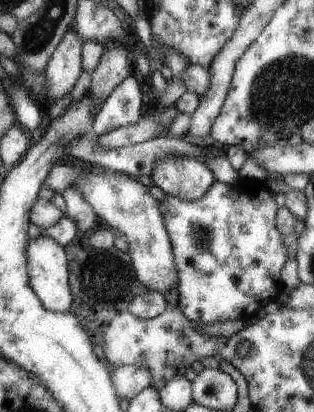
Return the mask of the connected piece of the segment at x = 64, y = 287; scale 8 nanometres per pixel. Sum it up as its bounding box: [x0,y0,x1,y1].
[27,233,73,312]

